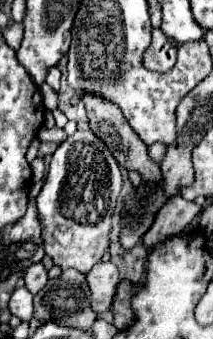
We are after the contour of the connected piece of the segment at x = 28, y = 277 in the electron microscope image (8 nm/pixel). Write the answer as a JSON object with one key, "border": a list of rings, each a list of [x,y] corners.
{"border":[[[36,262],[34,266],[30,266],[24,274],[24,280],[26,280],[26,288],[32,292],[32,294],[38,294],[46,282],[48,282],[48,270],[44,268],[42,262]]]}

